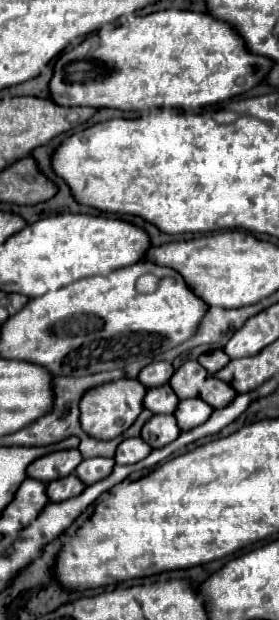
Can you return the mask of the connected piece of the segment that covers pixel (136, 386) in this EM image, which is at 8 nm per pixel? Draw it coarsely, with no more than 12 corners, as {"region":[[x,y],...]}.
{"region":[[127,377],[89,389],[83,431],[113,439],[141,413],[147,389]]}

